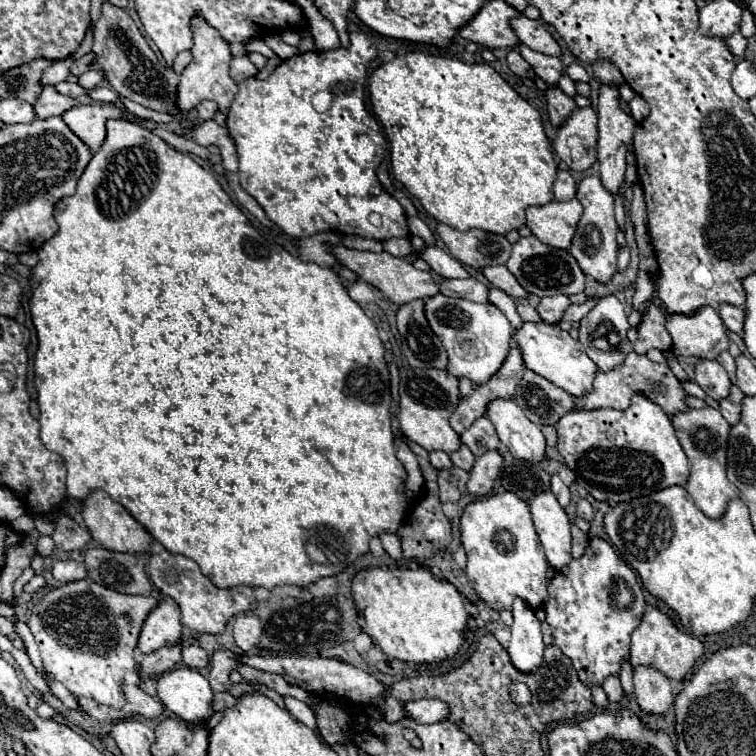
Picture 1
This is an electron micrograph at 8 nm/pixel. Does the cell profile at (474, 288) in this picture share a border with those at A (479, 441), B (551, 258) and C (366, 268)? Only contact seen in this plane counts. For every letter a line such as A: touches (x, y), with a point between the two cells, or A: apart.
A: apart
B: apart
C: touches (438, 286)

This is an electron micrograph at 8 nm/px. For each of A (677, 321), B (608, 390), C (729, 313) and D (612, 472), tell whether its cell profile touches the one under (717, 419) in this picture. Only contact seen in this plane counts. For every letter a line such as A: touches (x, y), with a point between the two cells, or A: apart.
A: apart
B: touches (680, 412)
C: apart
D: touches (682, 449)

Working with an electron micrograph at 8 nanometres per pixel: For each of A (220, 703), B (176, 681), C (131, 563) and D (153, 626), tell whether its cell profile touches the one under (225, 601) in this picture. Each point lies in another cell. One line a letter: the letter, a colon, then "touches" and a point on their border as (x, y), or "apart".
A: apart
B: apart
C: touches (149, 577)
D: touches (178, 608)

